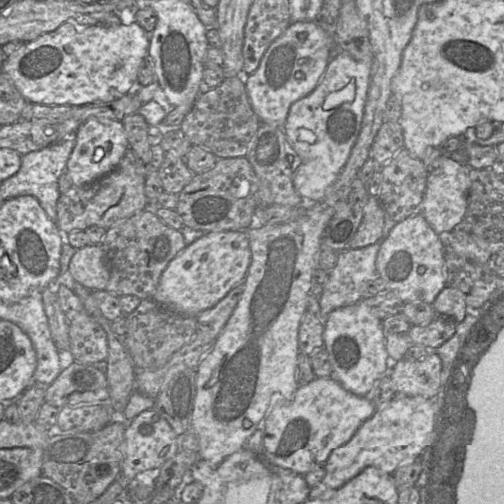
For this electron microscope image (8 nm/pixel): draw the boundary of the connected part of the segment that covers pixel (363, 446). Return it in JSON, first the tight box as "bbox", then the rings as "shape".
{"bbox":[310,394,434,498],"shape":[[[396,394],[388,404],[376,410],[359,427],[350,441],[333,450],[326,462],[327,473],[318,485],[310,488],[310,498],[329,498],[336,490],[344,486],[367,467],[373,466],[387,474],[393,474],[400,465],[420,459],[425,447],[431,444],[433,440],[434,417],[433,399]]]}

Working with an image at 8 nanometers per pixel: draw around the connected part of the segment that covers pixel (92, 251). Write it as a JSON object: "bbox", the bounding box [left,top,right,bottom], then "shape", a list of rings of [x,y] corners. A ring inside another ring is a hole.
{"bbox":[70,245,110,291],"shape":[[[87,245],[76,250],[70,264],[72,277],[91,291],[106,290],[110,270],[100,245]]]}

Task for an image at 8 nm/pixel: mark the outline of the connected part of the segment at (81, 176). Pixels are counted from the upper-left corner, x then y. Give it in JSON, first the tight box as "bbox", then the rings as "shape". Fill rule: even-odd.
{"bbox":[66,117,128,186],"shape":[[[91,117],[82,123],[76,132],[75,146],[69,157],[66,172],[75,186],[88,185],[115,169],[128,148],[128,138],[122,121]]]}

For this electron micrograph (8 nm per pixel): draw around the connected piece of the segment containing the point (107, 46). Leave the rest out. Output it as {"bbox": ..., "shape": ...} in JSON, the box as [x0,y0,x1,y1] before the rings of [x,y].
{"bbox":[1,22,150,106],"shape":[[[136,22],[129,25],[119,24],[117,26],[75,26],[71,23],[64,23],[55,31],[43,34],[33,41],[24,43],[18,51],[5,59],[1,70],[12,79],[18,91],[29,103],[57,106],[84,106],[95,102],[110,102],[127,95],[129,92],[134,92],[136,87],[138,87],[138,74],[143,59],[149,52],[149,42],[150,34]]]}

